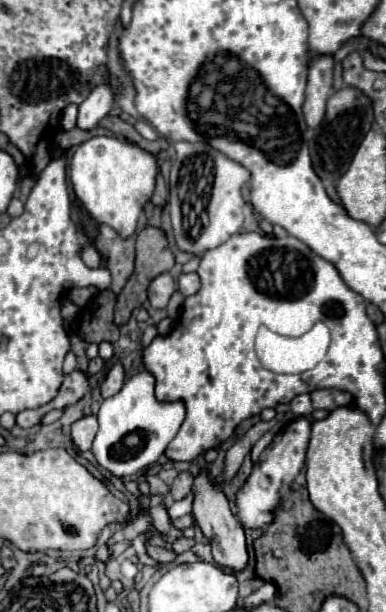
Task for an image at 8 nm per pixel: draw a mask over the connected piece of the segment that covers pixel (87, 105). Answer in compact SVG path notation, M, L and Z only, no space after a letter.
M98 86L90 92L90 96L78 106L78 128L92 130L98 122L112 110L114 96L110 86Z

